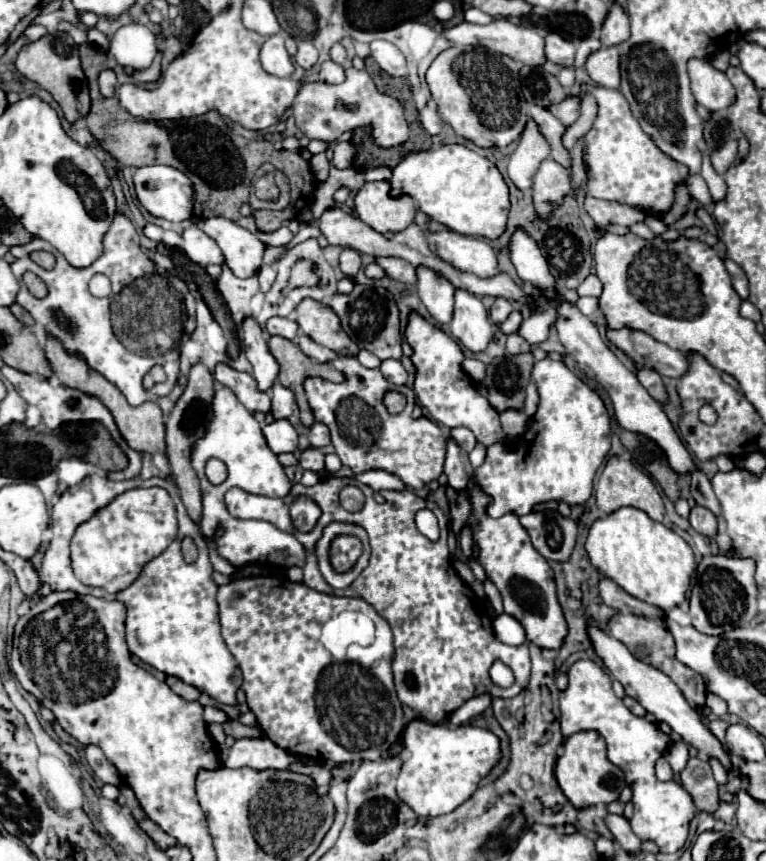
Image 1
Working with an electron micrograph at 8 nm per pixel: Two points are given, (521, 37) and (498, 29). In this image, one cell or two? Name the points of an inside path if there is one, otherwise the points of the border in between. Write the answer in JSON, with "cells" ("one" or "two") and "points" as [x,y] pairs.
{"cells":"one","points":[[510,35]]}

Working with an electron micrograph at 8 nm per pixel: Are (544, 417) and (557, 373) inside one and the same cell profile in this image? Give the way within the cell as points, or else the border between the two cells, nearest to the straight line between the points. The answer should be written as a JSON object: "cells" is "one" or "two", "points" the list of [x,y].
{"cells":"one","points":[[554,396]]}

